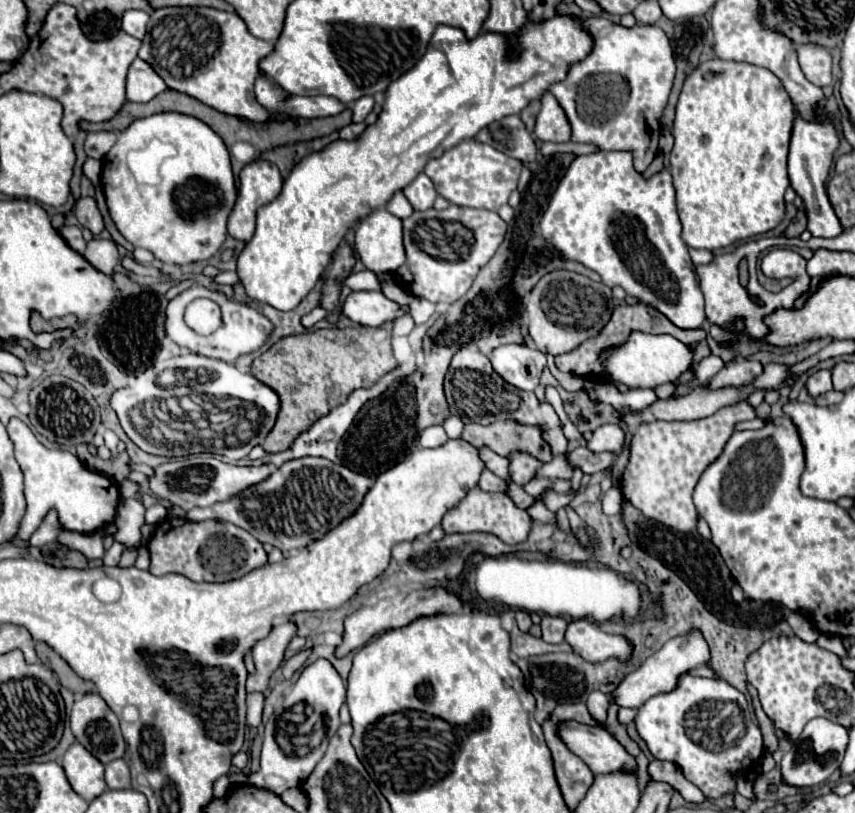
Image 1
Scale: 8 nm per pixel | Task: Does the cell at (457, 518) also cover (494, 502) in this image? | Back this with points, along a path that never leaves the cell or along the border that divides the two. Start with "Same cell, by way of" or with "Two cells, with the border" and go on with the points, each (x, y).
Same cell, by way of (487, 499)

